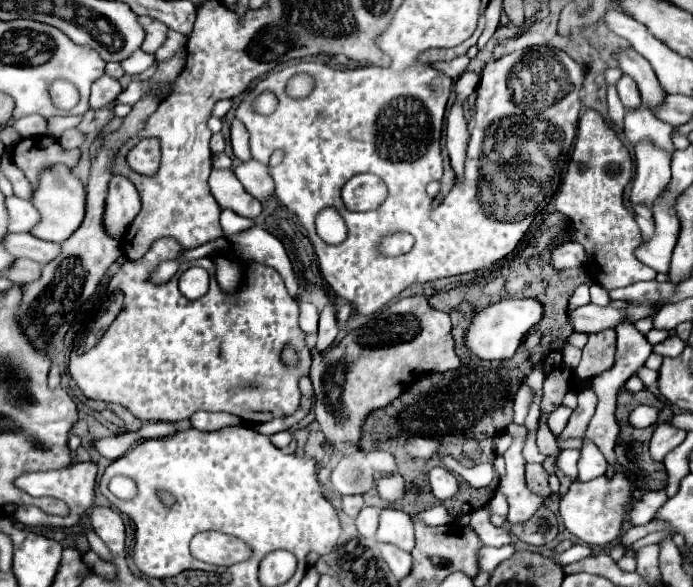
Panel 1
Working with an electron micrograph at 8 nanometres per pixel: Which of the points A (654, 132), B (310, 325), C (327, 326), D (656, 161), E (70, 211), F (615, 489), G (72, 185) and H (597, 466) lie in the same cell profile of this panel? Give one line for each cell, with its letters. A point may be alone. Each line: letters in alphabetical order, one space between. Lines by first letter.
A
B
C
D
E G
F
H

